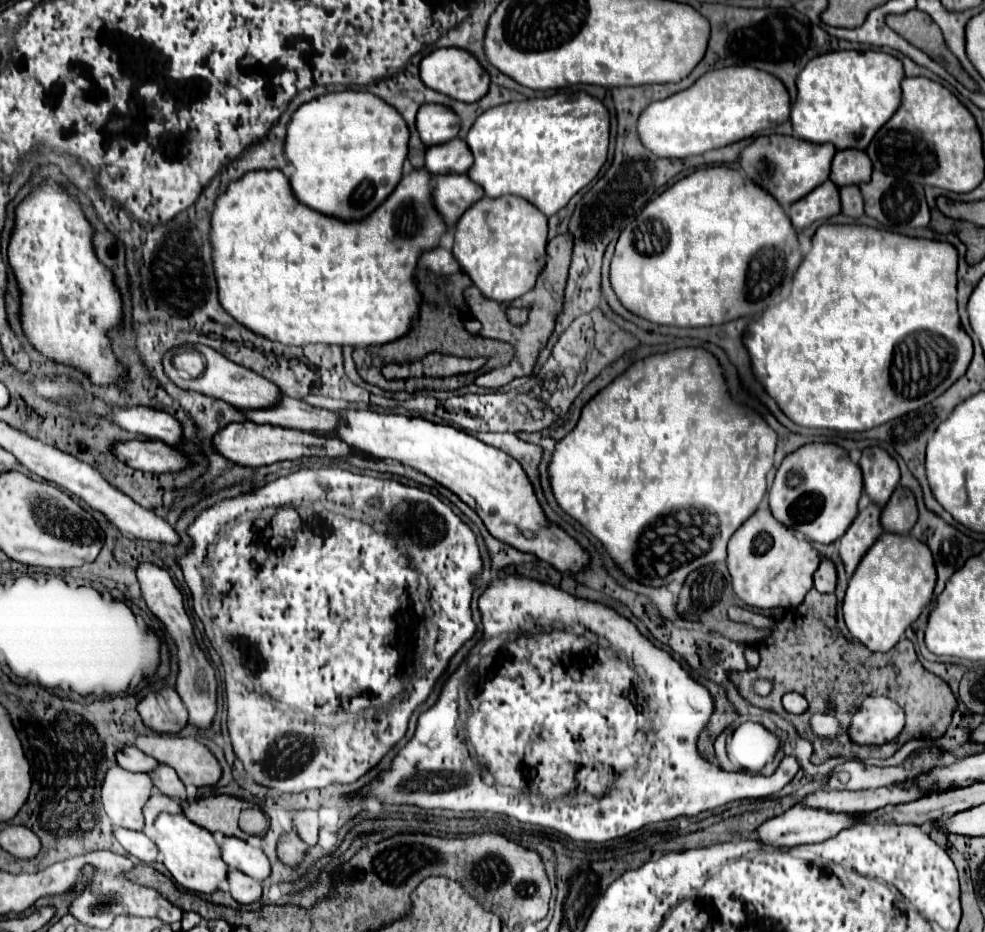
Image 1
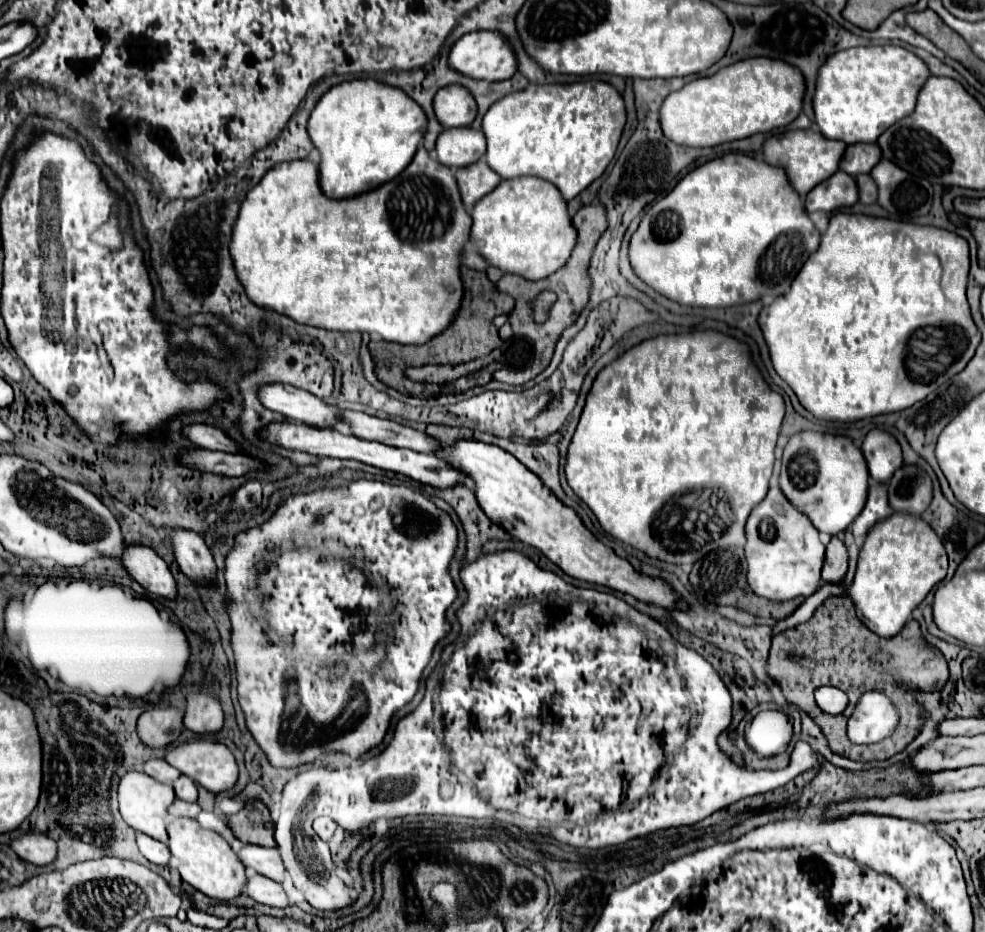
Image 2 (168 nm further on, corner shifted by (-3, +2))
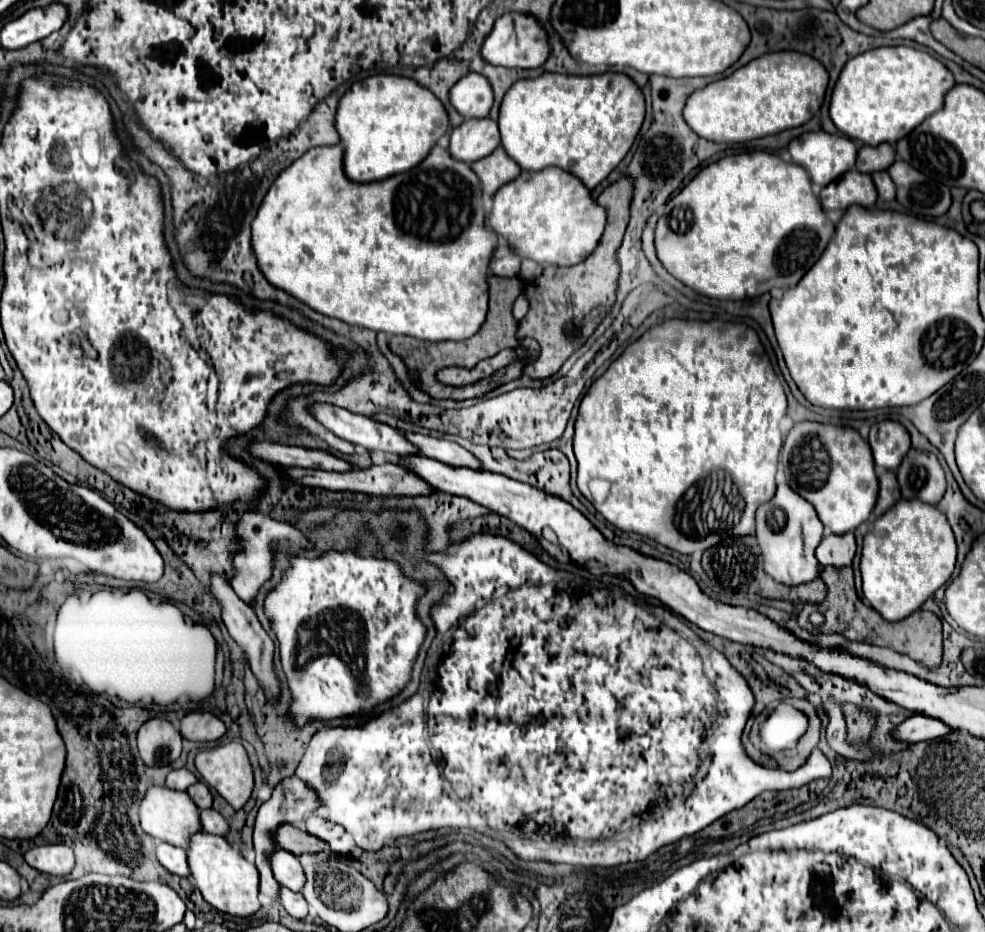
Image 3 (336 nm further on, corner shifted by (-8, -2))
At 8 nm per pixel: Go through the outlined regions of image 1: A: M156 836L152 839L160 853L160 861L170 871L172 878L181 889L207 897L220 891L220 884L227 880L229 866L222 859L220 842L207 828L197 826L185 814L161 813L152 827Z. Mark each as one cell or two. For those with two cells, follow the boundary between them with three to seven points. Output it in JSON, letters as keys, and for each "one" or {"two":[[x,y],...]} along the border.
{"A":"one"}

